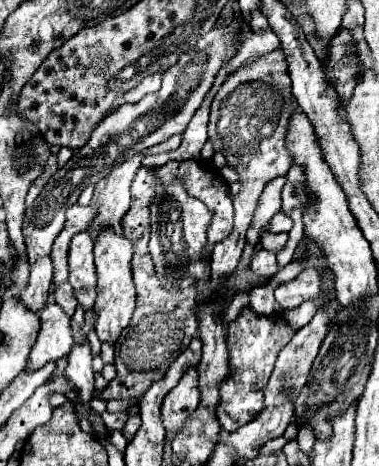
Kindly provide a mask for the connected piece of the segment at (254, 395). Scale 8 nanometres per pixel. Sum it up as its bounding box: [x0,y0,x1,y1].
[217,307,293,433]

